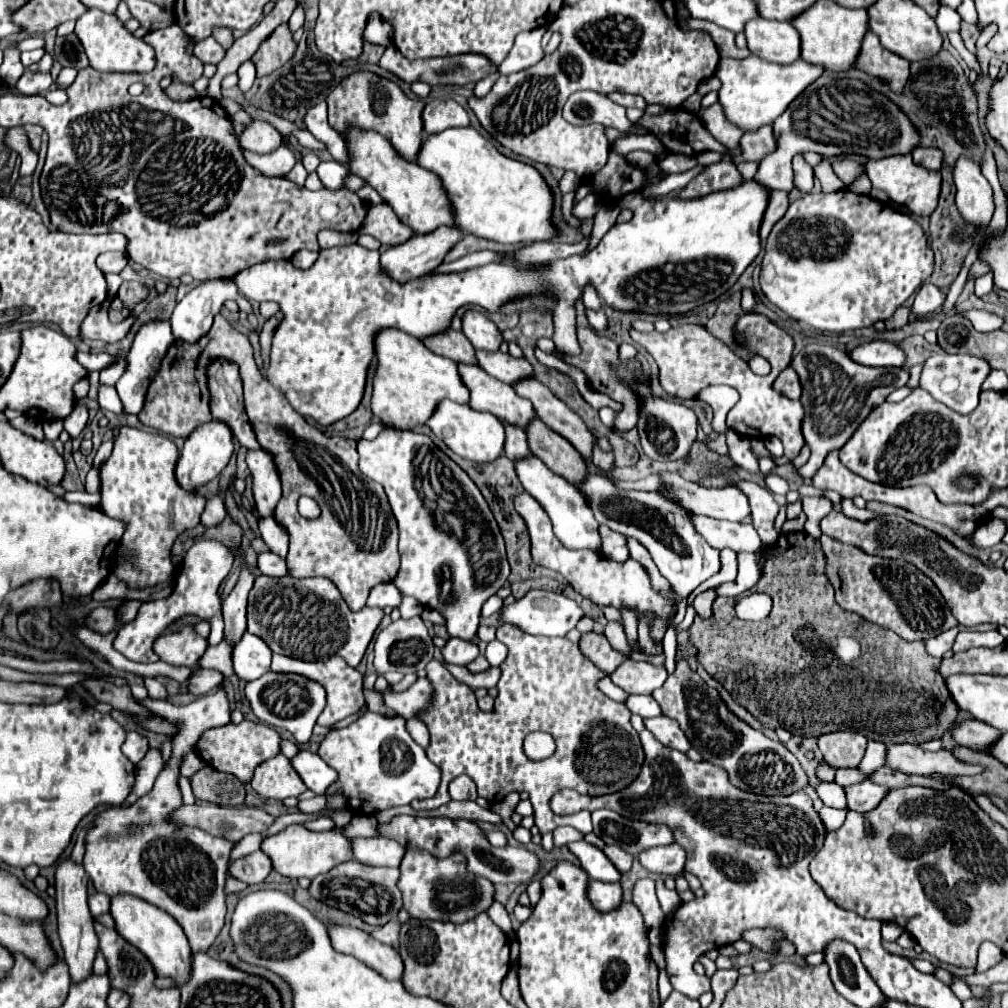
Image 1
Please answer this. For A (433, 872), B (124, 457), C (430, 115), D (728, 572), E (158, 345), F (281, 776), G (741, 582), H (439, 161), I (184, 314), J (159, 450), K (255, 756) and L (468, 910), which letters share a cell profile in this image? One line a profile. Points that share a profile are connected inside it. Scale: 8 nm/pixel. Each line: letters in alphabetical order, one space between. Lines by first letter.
A L
B J
C
D
E
F
G
H
I
K

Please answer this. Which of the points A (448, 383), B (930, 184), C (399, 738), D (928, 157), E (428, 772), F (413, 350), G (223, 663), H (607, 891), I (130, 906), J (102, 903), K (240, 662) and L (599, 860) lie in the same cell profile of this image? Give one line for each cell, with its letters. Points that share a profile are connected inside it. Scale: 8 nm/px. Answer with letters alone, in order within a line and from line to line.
A F
B
C E
D
G
H
I
J
K
L

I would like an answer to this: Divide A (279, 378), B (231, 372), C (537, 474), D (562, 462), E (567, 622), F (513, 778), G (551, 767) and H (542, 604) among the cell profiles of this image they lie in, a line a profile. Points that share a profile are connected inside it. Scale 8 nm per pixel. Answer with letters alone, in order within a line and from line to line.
A
B
C
D
E H
F G

